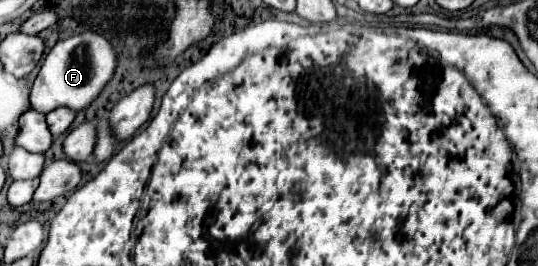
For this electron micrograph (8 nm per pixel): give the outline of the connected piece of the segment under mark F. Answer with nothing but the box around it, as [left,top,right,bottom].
[29,32,117,114]

